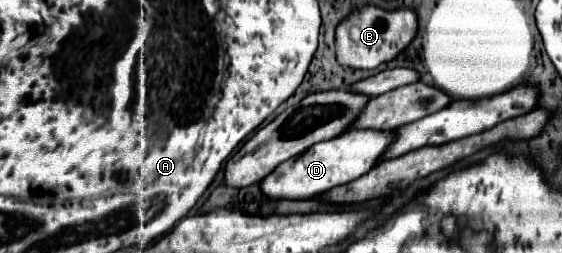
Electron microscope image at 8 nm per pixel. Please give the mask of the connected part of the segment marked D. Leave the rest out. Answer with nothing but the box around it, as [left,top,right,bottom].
[261,130,397,200]

